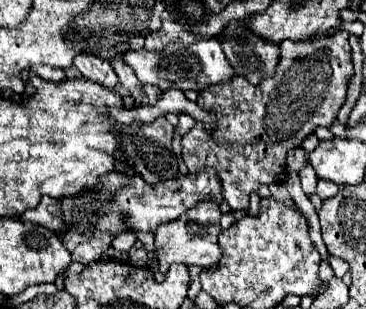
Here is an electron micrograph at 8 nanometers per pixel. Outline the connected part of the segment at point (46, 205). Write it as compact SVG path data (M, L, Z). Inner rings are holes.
M43 197L35 209L29 209L21 215L23 221L43 225L55 233L63 231L63 215L59 215L59 201L51 197Z

